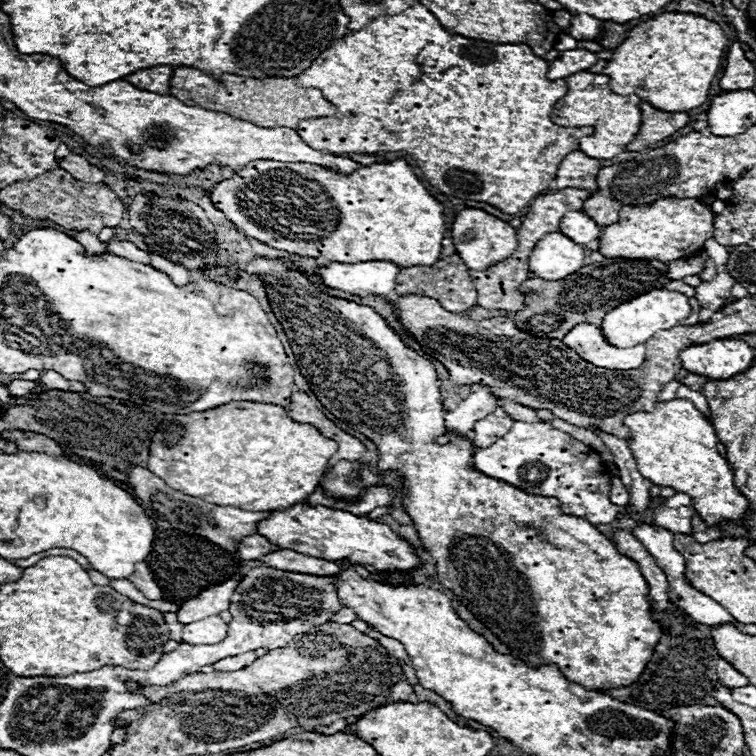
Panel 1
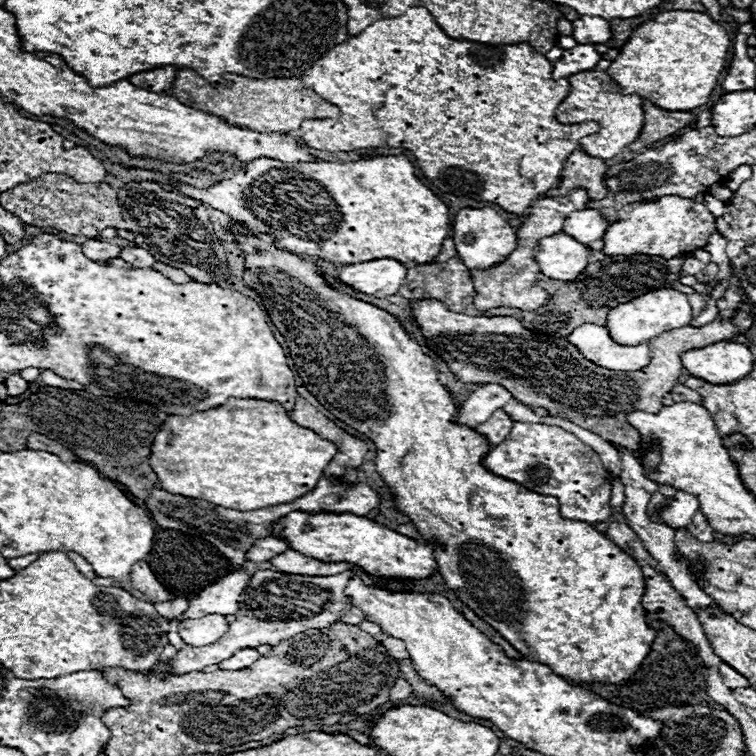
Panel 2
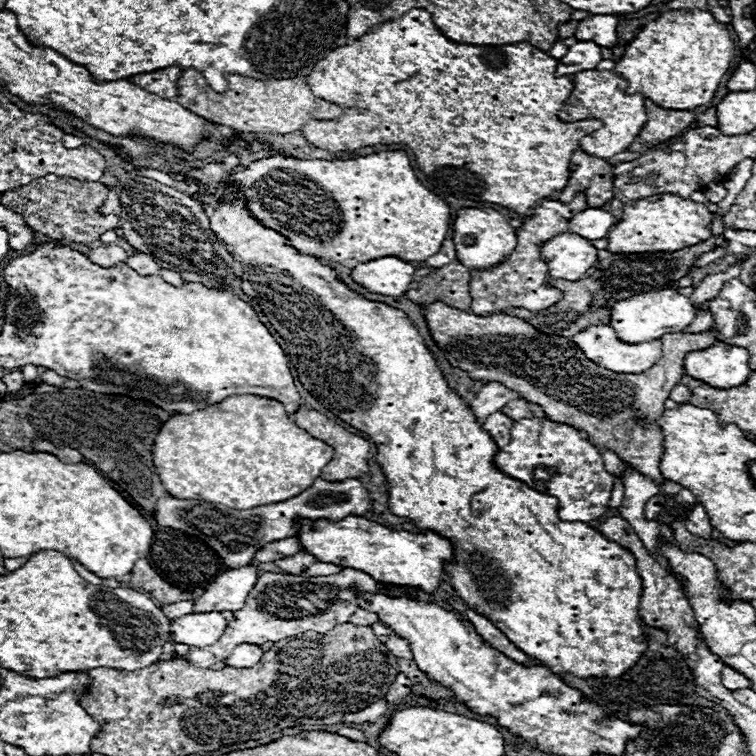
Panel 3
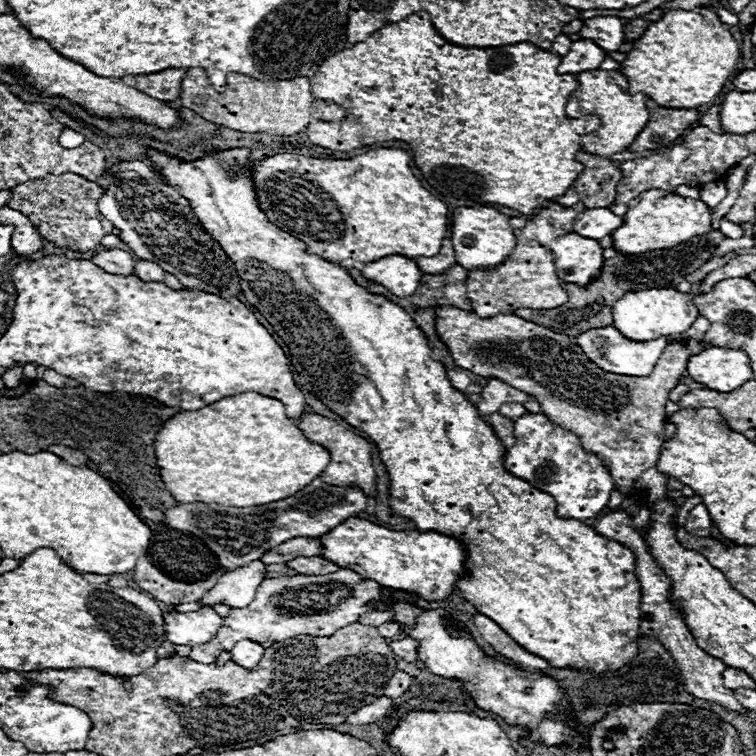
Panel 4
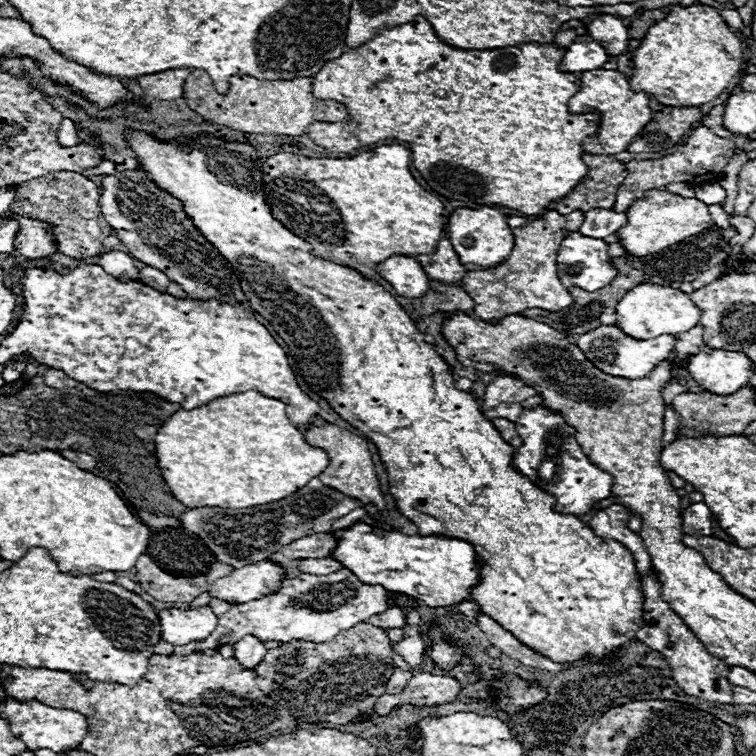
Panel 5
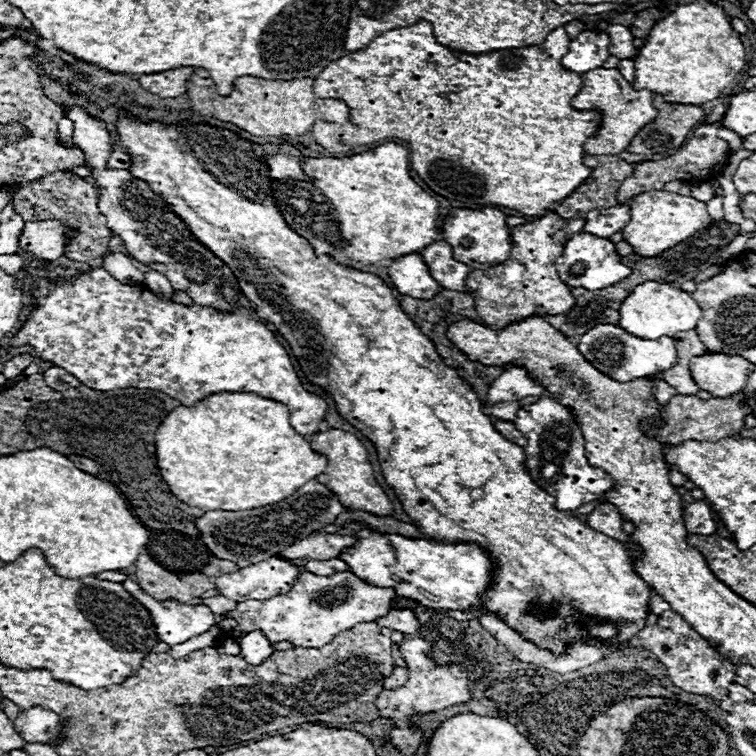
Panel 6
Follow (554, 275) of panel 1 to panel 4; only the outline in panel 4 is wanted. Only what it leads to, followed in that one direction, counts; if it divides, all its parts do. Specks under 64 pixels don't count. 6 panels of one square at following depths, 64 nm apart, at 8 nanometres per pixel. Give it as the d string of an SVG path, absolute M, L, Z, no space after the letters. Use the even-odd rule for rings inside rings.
M564 234L560 238L556 238L556 242L552 242L552 258L556 262L556 274L562 282L572 282L578 286L586 286L588 282L592 282L600 270L602 270L602 248L598 246L596 240L592 238L584 238L580 234Z

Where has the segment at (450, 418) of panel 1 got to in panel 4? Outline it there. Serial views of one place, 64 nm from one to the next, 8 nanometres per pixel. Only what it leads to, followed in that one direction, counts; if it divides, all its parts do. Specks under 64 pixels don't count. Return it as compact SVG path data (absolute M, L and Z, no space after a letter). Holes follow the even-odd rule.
M490 380L480 392L480 402L476 402L476 408L478 408L478 414L484 418L498 412L498 406L506 402L528 402L528 400L530 396L524 394L522 390L516 390L500 380Z

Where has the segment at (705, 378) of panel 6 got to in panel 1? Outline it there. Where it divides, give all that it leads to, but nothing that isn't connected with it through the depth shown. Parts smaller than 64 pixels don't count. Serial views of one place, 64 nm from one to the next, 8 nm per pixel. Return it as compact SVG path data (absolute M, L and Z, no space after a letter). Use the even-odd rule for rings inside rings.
M722 338L706 344L688 346L680 352L682 366L710 380L728 380L744 372L754 358L754 350L738 338Z

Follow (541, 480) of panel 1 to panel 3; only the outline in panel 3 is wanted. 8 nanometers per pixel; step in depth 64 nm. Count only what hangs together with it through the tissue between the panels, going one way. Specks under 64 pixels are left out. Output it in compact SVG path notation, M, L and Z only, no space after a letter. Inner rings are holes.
M546 418L514 422L512 442L496 452L494 466L502 474L524 482L528 488L556 496L560 502L558 516L562 520L592 522L608 510L614 476L606 472L598 450L590 442L582 440L570 426L556 424Z

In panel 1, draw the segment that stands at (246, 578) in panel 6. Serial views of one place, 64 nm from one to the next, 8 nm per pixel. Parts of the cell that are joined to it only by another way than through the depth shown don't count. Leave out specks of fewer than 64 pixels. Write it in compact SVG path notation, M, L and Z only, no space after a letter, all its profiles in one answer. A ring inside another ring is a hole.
M232 578L224 584L218 584L218 586L212 586L212 588L204 590L196 598L184 602L178 610L178 622L180 624L190 624L190 622L202 620L206 616L216 616L216 614L228 610L230 596L234 594L238 582L240 582L240 578Z

